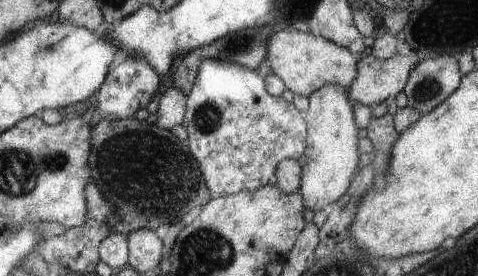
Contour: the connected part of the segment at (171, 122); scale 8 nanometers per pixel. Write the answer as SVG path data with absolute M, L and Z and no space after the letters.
M174 87L165 89L158 96L155 122L160 128L170 131L172 126L181 124L185 111L186 94Z

